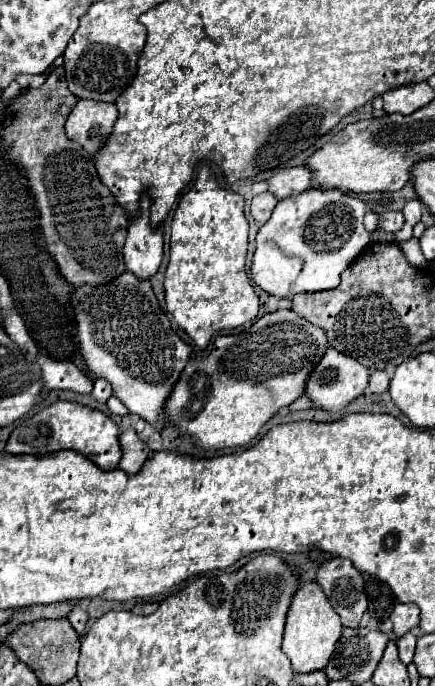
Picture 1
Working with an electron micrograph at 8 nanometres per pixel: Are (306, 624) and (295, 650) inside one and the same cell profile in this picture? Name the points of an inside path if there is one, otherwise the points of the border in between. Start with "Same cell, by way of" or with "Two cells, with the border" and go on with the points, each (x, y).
Same cell, by way of (300, 637)

